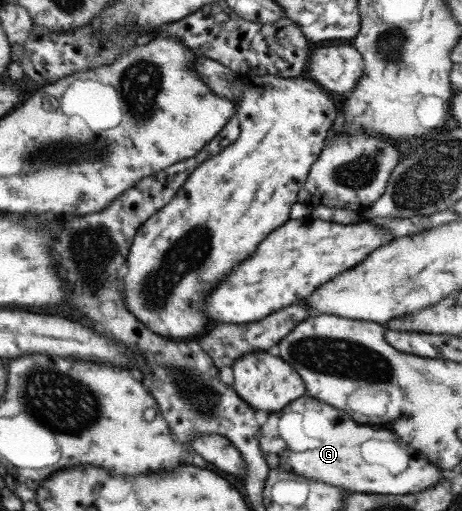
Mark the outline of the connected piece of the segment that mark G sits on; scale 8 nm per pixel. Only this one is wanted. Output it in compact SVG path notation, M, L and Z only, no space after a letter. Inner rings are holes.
M304 395L287 403L278 412L269 412L259 427L258 447L269 468L296 473L322 481L334 487L342 487L356 493L390 493L404 495L422 491L441 480L441 470L396 437L392 441L390 431L376 431L354 423L348 411L330 407L313 397ZM378 449L378 459L376 459Z

